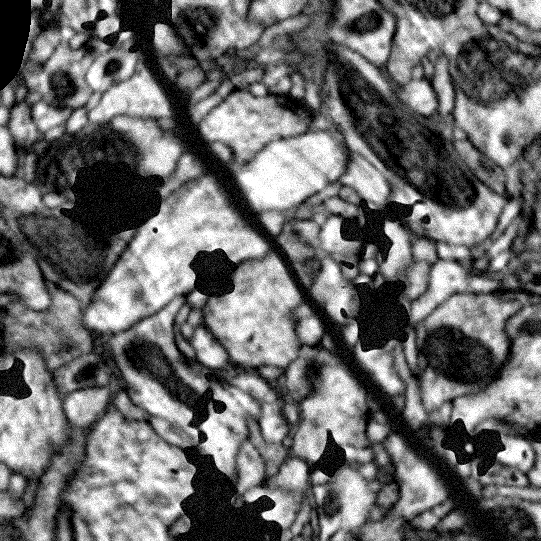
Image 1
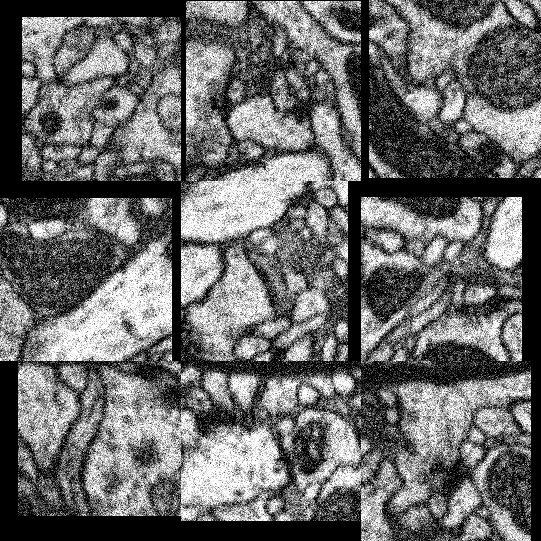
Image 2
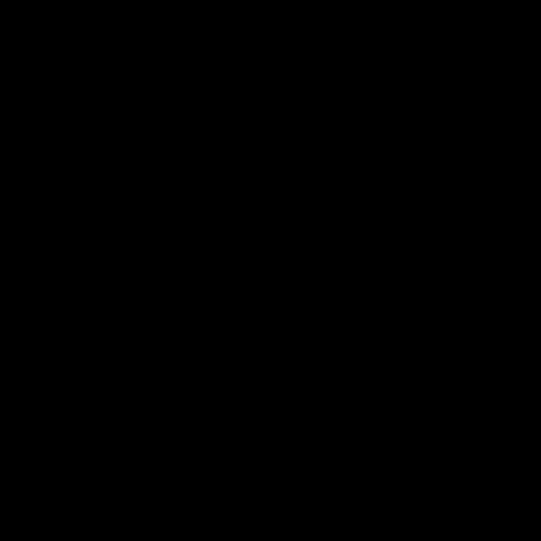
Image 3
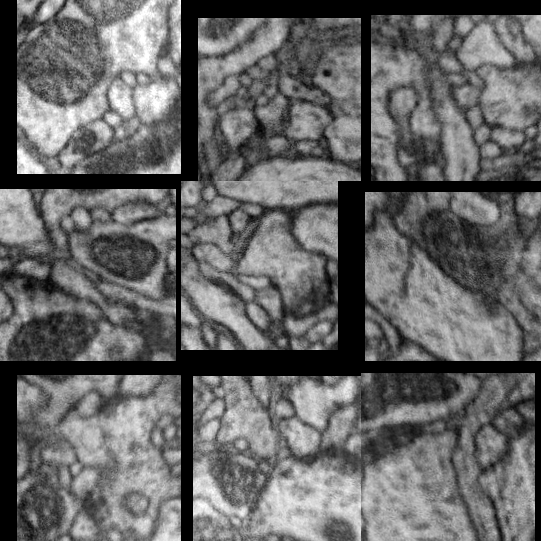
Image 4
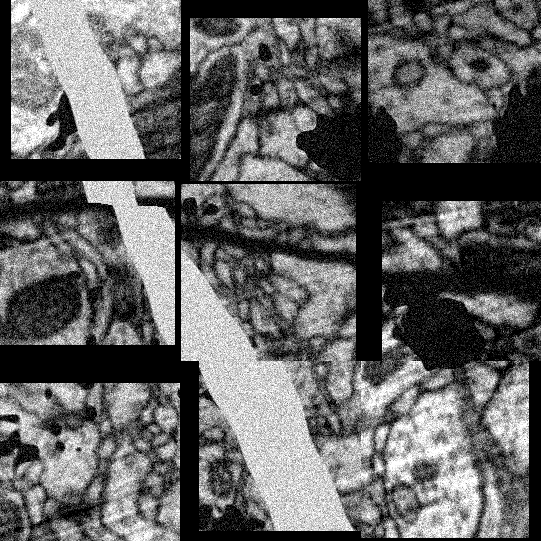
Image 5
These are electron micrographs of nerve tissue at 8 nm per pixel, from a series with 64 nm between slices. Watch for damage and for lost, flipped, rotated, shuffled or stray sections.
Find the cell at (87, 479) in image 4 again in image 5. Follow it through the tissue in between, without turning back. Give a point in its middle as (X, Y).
(33, 499)

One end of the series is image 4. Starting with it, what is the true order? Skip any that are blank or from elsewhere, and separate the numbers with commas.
4, 2, 5, 1

